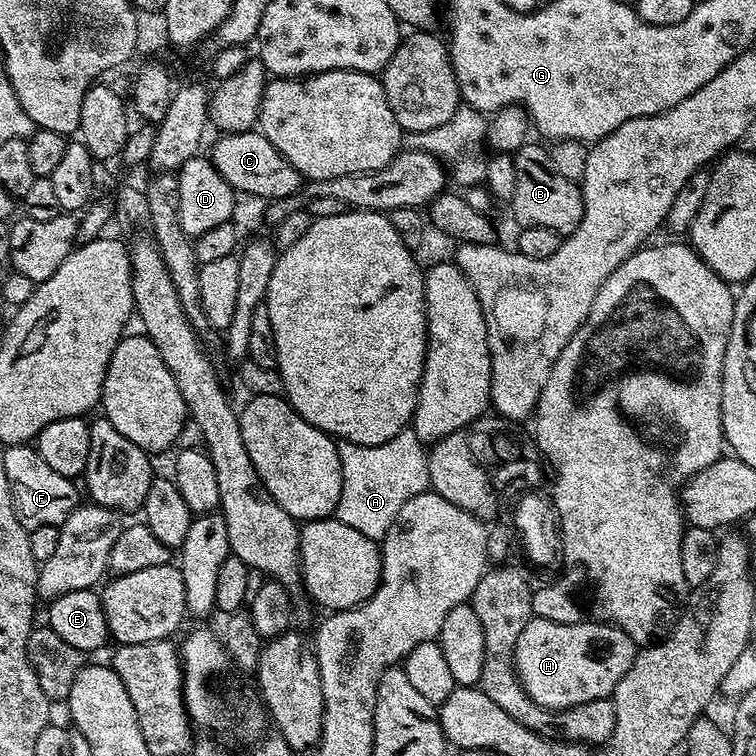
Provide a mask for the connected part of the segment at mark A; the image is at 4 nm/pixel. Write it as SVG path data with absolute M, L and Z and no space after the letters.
M407 427L394 434L390 442L382 442L378 446L358 446L348 440L341 440L337 443L336 449L342 462L342 494L334 513L335 519L346 522L346 526L358 530L358 534L366 534L366 538L377 542L383 541L394 518L398 518L398 510L402 510L402 506L406 506L410 498L429 491L428 454L424 441L412 432L411 427Z

